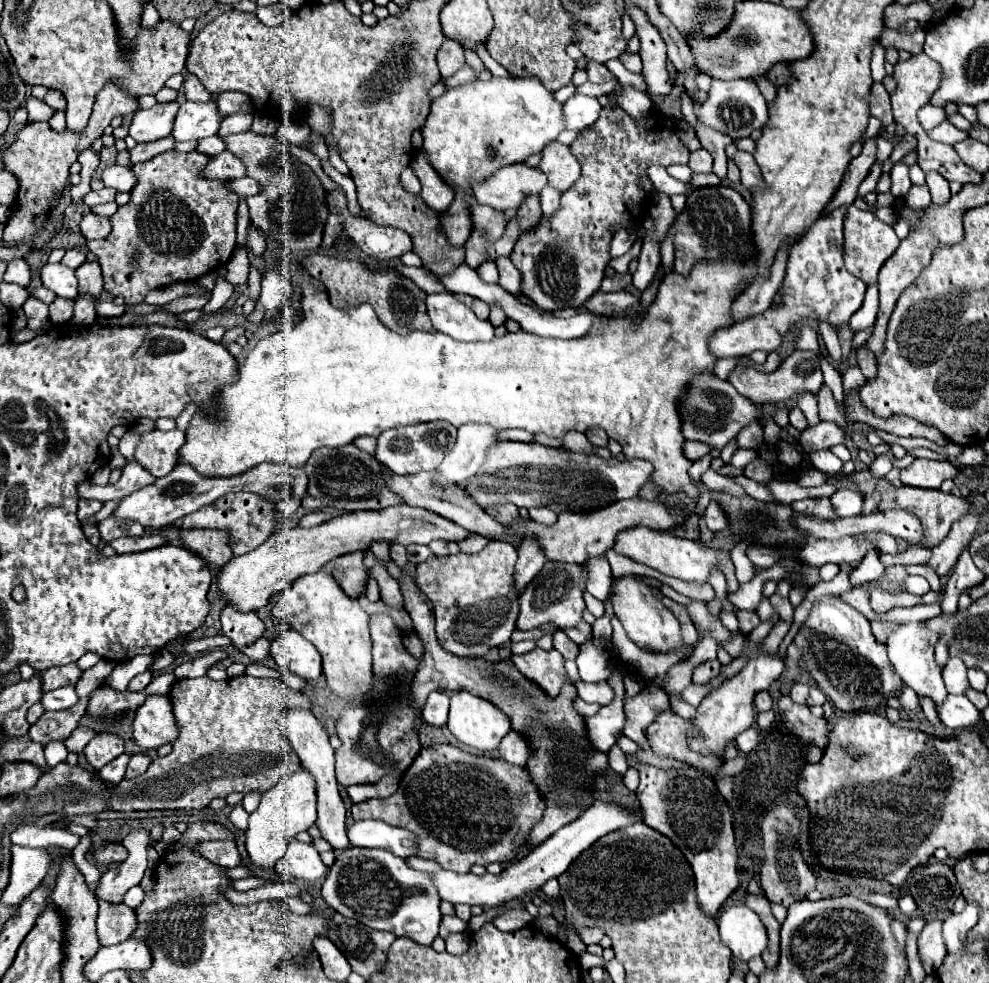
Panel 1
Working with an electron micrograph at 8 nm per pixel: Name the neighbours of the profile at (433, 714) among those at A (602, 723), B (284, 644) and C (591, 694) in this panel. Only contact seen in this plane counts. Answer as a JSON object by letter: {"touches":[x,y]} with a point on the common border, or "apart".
{"A":"apart","B":"apart","C":"apart"}

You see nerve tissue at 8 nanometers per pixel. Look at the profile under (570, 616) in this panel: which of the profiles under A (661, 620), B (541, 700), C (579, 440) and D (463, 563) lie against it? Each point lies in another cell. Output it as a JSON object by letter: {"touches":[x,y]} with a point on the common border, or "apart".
{"A":"apart","B":"apart","C":"apart","D":{"touches":[519,610]}}

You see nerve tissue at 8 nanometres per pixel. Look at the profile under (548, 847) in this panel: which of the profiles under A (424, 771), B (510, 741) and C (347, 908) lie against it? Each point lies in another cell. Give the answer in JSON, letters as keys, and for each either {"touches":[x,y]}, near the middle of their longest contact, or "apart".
{"A":{"touches":[455,871]},"B":"apart","C":{"touches":[435,888]}}

